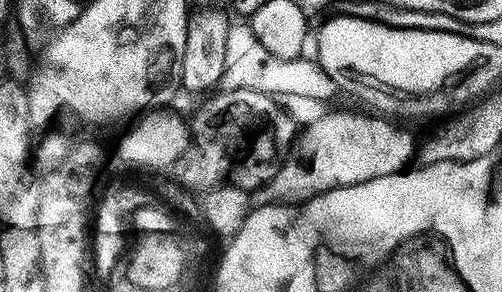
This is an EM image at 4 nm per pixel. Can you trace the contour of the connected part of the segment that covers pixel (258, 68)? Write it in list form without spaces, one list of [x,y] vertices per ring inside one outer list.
[[[237,23],[232,26],[227,35],[227,55],[223,55],[223,75],[221,76],[220,88],[224,91],[259,91],[268,93],[270,97],[282,94],[298,94],[304,98],[321,100],[324,103],[335,94],[335,86],[331,75],[323,71],[321,62],[302,55],[295,59],[279,59],[279,55],[271,55],[259,39],[255,39],[253,30],[248,24]]]

